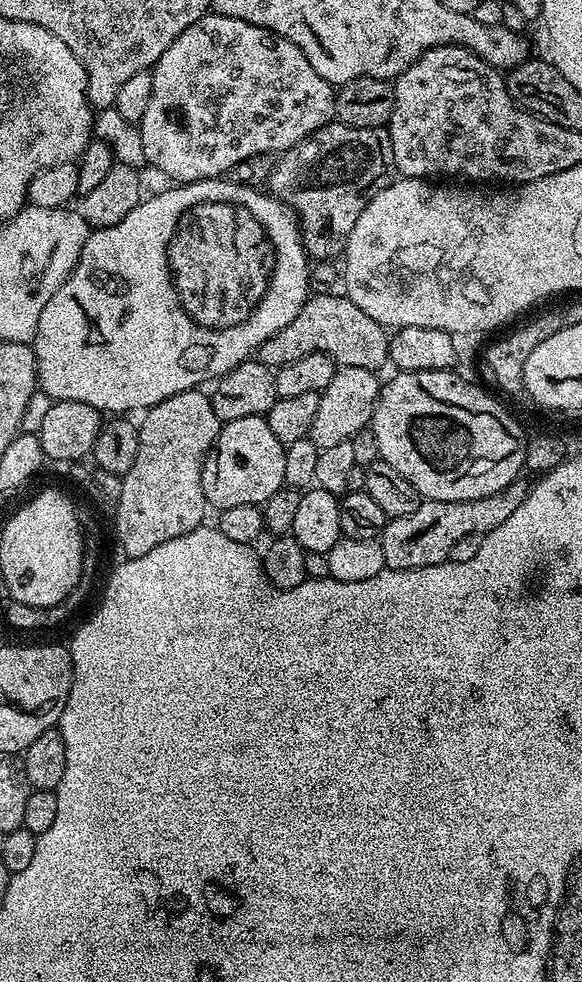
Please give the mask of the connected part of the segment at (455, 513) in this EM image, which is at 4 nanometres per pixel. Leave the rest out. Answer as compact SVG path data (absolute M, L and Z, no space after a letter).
M524 478L510 481L502 490L473 500L424 500L409 516L393 516L379 536L385 568L410 570L434 566L448 560L450 546L466 538L466 534L486 535L494 526L502 526L526 498L530 484Z

